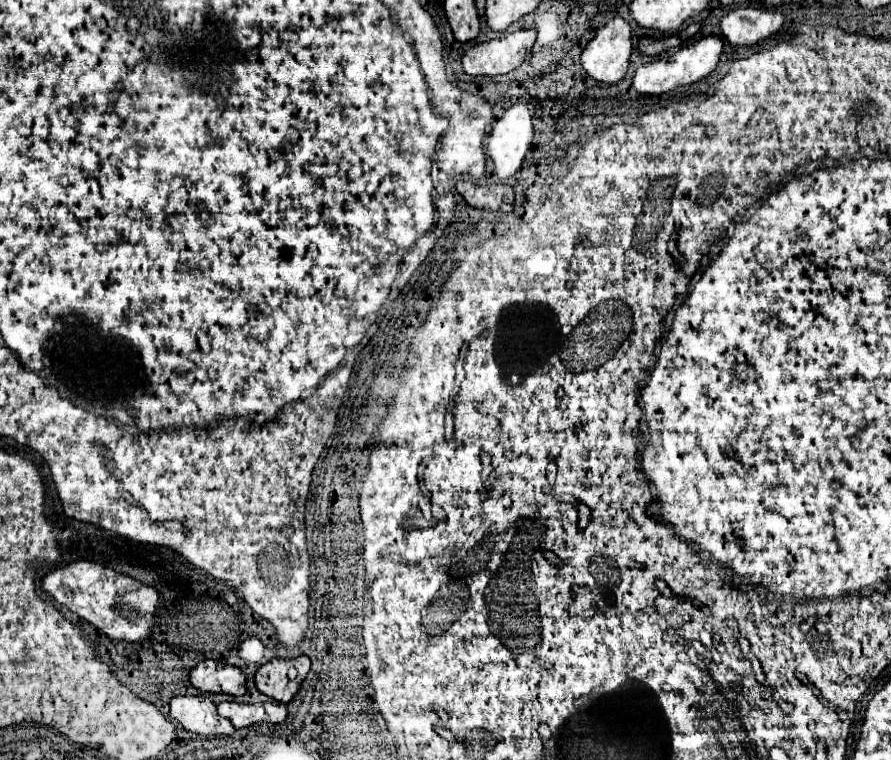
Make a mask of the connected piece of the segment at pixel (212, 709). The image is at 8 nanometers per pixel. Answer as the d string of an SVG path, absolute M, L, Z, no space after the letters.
M176 695L170 701L170 717L190 733L204 737L226 737L234 733L232 723L216 713L216 705L206 695Z

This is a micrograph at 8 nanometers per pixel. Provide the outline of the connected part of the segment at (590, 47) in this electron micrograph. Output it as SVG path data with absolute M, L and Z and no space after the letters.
M622 17L608 21L582 51L584 71L604 83L620 81L630 65L632 29Z

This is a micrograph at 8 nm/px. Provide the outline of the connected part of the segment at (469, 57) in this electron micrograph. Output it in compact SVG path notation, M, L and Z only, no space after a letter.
M520 29L514 33L504 33L492 41L474 43L462 57L464 71L468 75L504 75L526 59L534 41L534 29Z

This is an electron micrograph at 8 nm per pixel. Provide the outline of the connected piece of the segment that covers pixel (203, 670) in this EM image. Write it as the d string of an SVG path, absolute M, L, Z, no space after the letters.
M206 659L198 663L190 671L190 683L208 693L224 693L224 695L244 695L246 677L244 673L230 663Z

